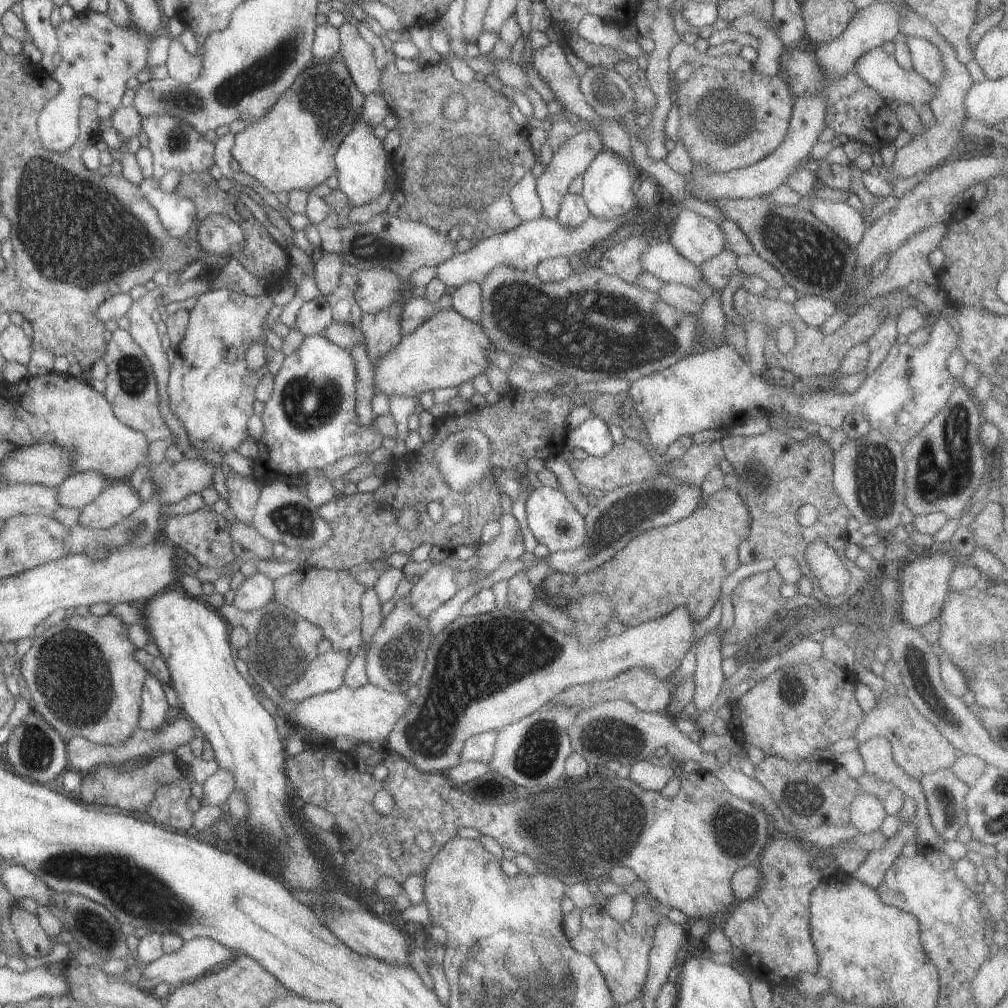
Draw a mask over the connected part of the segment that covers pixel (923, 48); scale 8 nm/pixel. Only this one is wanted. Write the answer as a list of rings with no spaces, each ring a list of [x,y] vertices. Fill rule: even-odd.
[[[912,36],[905,37],[905,44],[909,50],[912,70],[929,84],[934,85],[943,74],[941,54],[939,54],[937,47],[925,39]]]

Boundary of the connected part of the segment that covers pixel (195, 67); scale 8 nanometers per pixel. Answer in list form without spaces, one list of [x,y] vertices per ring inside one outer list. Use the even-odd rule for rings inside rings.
[[[176,37],[170,40],[164,64],[175,82],[188,83],[199,74],[201,59],[199,53],[187,53]]]

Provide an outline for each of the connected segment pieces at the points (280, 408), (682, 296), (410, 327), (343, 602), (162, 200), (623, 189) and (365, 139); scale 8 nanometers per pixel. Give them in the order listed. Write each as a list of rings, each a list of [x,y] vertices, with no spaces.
[[[323,336],[303,337],[301,344],[290,355],[284,356],[272,379],[271,394],[263,402],[264,408],[260,415],[263,430],[257,439],[259,454],[267,454],[261,464],[271,474],[301,474],[307,468],[321,470],[339,458],[355,454],[369,455],[381,446],[382,436],[373,428],[373,424],[359,425],[355,418],[355,367],[348,349],[327,342]]]
[[[663,283],[656,294],[665,304],[691,315],[697,314],[705,302],[705,297],[699,291],[683,284]]]
[[[443,293],[437,302],[427,302],[425,298],[409,298],[404,302],[399,316],[399,332],[405,336],[413,332],[417,326],[423,324],[437,308],[449,309],[451,297]]]
[[[301,565],[297,572],[293,571],[279,578],[274,578],[272,582],[272,599],[277,604],[292,610],[296,615],[319,628],[322,638],[331,644],[331,650],[345,652],[349,662],[355,658],[359,645],[362,643],[359,600],[362,599],[363,592],[367,588],[358,583],[351,572],[305,568]]]
[[[152,176],[144,178],[137,185],[141,196],[155,209],[157,218],[171,237],[181,238],[195,218],[193,202],[175,191],[165,192],[158,187],[158,180]]]
[[[601,150],[595,155],[581,176],[580,195],[587,206],[589,215],[599,218],[599,220],[611,220],[627,214],[638,205],[631,192],[631,184],[638,177],[638,172],[634,168],[634,164],[628,163],[610,150]]]
[[[357,116],[351,132],[343,137],[339,148],[333,155],[337,188],[345,194],[351,206],[369,204],[385,190],[385,168],[388,161],[388,152],[381,146],[381,141],[373,136],[371,126],[367,122],[363,122],[360,116]]]

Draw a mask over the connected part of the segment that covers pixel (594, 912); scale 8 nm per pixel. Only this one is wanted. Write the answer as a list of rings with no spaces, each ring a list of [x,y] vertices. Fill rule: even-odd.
[[[645,889],[635,898],[633,912],[629,920],[623,924],[615,922],[600,904],[581,909],[579,932],[568,939],[568,942],[578,953],[583,953],[593,960],[603,976],[603,981],[615,1005],[626,1004],[641,995],[655,926],[663,916],[666,916],[666,913],[667,908]]]

